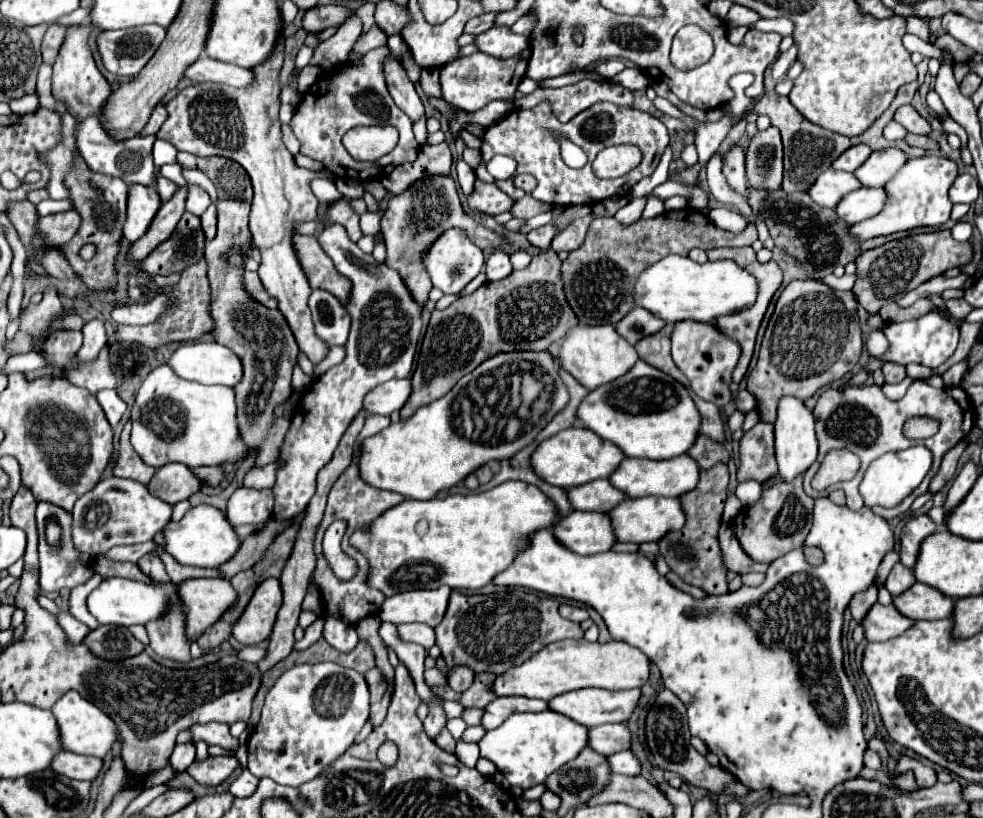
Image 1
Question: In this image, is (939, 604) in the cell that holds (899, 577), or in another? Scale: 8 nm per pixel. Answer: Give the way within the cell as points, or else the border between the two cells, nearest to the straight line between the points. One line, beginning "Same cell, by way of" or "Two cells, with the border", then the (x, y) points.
Two cells, with the border (893, 597), (903, 595), (903, 592), (906, 592), (909, 588), (911, 588), (911, 586), (913, 586), (913, 584), (915, 584), (916, 581)

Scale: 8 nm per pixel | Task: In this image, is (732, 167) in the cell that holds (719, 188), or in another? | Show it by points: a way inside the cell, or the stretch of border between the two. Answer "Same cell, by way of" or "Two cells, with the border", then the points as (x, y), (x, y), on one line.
Two cells, with the border (723, 159), (721, 172), (723, 172), (727, 184), (735, 192), (746, 195)

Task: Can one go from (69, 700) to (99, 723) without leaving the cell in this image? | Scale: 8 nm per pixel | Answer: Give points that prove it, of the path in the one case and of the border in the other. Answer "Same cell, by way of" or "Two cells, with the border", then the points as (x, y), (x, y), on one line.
Same cell, by way of (79, 715)

